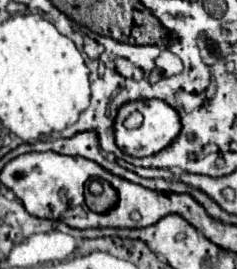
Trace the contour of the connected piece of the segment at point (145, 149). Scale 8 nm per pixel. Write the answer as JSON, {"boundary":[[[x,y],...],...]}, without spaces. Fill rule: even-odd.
{"boundary":[[[142,99],[142,101],[132,101],[132,103],[126,103],[120,111],[118,111],[118,117],[116,117],[116,145],[132,155],[132,157],[148,157],[148,155],[154,155],[154,153],[160,153],[162,149],[166,149],[182,131],[182,123],[180,123],[180,115],[174,107],[170,107],[168,103],[160,101],[160,99]],[[134,111],[142,113],[144,115],[144,123],[140,129],[128,129],[124,125],[124,121],[128,119],[128,115],[132,115]]]}

